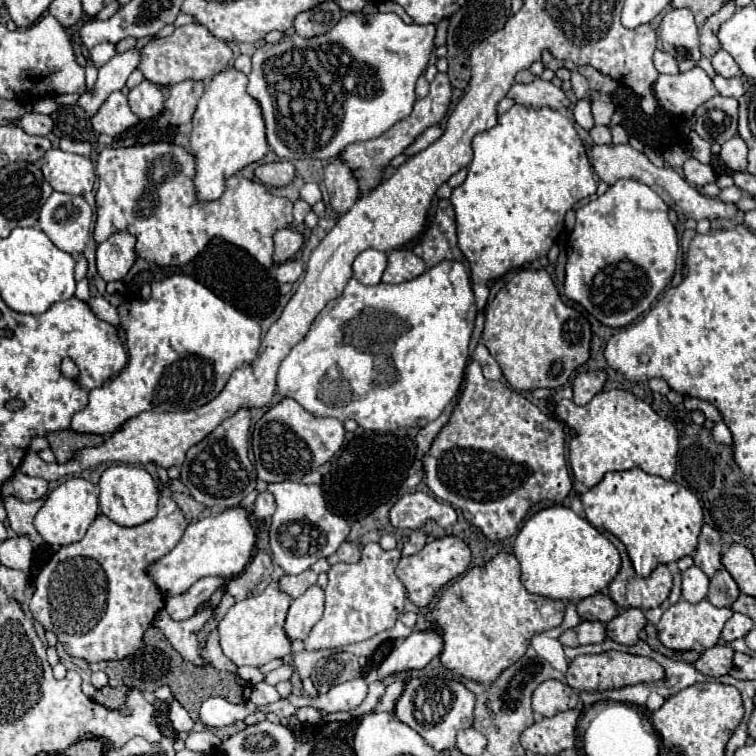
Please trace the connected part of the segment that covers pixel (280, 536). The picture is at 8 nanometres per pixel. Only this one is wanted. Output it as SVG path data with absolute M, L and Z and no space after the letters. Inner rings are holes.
M284 481L270 483L268 491L272 491L276 499L276 513L270 523L270 551L274 563L278 563L286 575L300 575L318 559L332 555L350 533L348 521L326 509L322 489L318 485Z

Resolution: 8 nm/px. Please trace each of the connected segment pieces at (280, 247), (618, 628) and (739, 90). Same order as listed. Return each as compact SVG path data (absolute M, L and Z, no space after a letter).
M280 229L276 235L274 235L274 245L276 245L276 251L274 251L274 263L284 263L288 259L292 259L300 249L302 249L302 235L292 231L292 229Z
M622 609L612 621L606 623L606 635L618 643L634 645L646 627L646 617L640 609Z
M716 75L716 77L714 77L714 85L716 85L718 93L724 95L724 97L734 97L734 99L738 99L738 97L744 93L744 87L742 87L742 79L740 79L740 77L730 77L730 79L726 79L726 77Z

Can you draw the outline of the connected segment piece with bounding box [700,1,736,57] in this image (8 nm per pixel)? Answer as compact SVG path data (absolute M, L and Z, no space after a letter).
M728 1L718 13L710 15L700 31L700 51L704 57L712 57L718 49L720 49L720 41L718 41L718 29L720 25L730 19L734 15L734 1Z

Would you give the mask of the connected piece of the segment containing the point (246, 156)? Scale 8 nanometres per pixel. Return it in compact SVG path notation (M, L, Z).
M234 67L216 73L194 111L194 129L190 145L196 159L196 193L200 201L214 201L224 193L224 181L242 167L262 159L268 153L266 129L260 105L246 91L248 77Z

